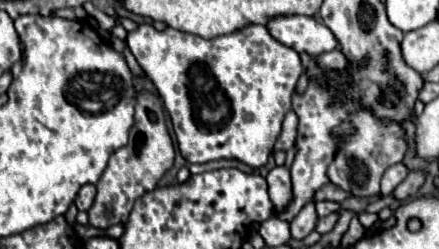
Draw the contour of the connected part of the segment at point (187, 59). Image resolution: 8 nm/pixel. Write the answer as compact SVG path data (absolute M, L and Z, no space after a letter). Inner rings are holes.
M140 24L136 30L128 32L126 44L158 88L172 118L178 148L190 164L236 158L252 168L260 168L268 162L280 136L282 120L292 108L290 100L302 74L302 62L296 50L278 44L260 24L248 24L238 32L210 40L176 28L158 32L152 24ZM194 64L204 66L206 72L216 78L220 94L224 94L218 100L208 100L202 110L194 110L194 102L188 96L190 68Z

